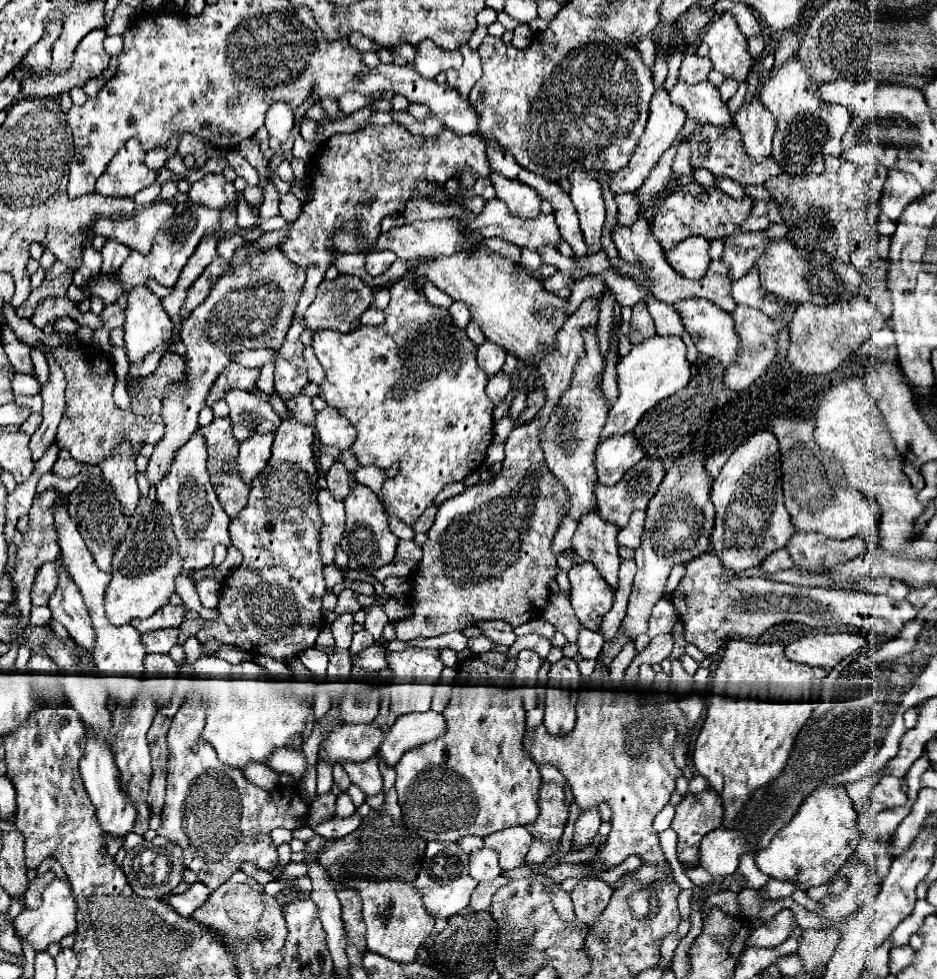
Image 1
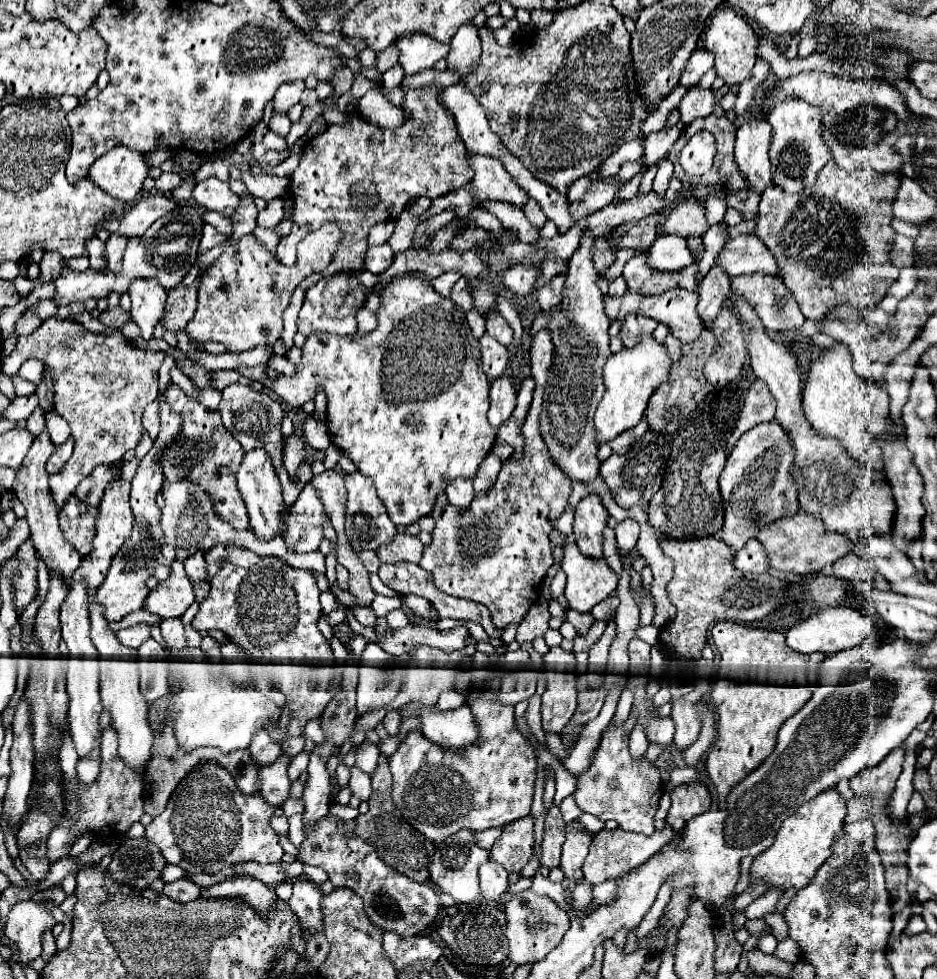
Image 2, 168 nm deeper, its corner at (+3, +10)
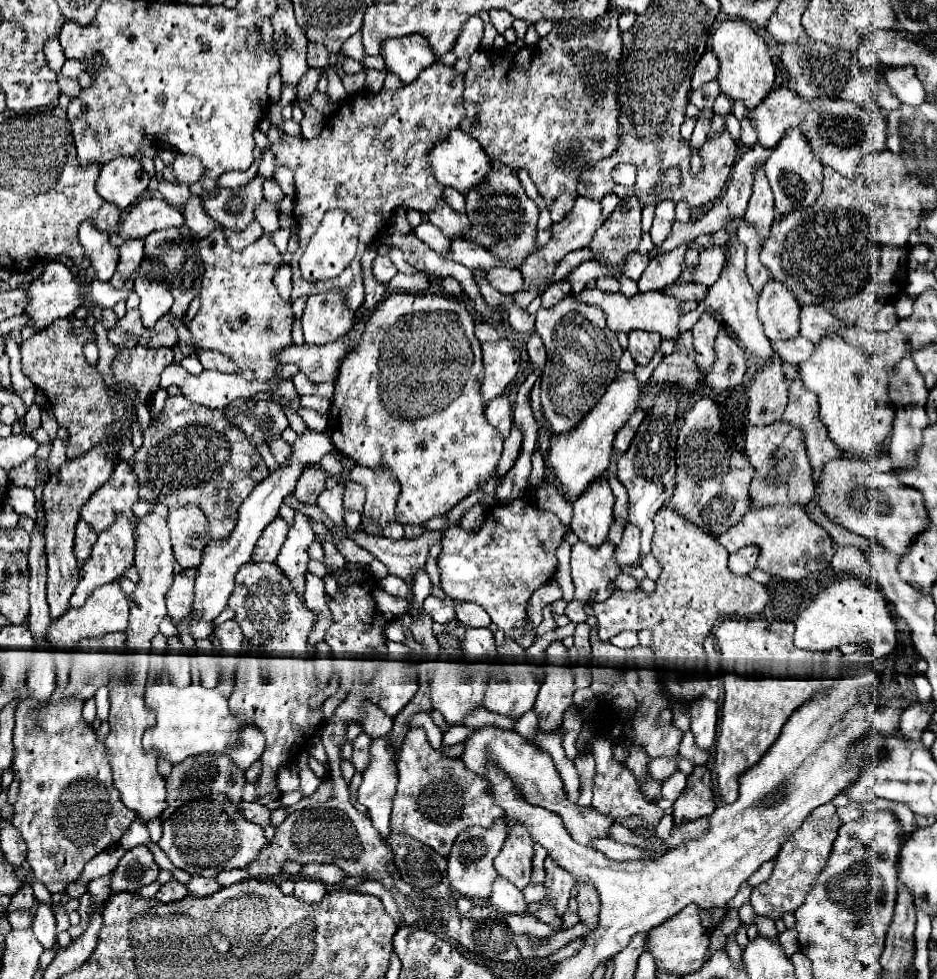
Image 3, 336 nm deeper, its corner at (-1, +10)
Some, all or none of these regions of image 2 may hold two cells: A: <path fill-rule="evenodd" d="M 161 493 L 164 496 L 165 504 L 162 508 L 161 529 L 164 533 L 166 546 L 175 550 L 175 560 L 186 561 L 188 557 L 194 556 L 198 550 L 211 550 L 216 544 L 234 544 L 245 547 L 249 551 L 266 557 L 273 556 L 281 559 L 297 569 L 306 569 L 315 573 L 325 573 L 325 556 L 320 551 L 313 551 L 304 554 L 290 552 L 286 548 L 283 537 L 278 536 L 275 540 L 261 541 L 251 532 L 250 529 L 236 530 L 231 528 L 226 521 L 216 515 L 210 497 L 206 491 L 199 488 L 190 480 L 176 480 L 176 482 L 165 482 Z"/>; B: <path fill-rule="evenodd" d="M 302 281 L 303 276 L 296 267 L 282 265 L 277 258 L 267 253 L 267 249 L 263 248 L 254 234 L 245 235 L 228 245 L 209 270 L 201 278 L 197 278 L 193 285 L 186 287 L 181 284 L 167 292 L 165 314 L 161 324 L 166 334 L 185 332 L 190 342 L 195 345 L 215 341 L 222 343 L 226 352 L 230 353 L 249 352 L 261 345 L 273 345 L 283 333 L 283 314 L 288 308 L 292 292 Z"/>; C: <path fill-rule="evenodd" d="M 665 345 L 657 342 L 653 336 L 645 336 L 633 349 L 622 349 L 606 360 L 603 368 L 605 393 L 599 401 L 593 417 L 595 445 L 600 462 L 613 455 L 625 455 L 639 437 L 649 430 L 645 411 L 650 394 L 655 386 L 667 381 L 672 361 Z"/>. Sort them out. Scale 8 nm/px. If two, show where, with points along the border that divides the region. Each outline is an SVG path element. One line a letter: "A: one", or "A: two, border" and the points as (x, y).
A: one
B: two, border (201, 278), (196, 294), (195, 312), (185, 327), (185, 331)
C: two, border (644, 416), (631, 428), (627, 428), (612, 440), (608, 440), (598, 447)

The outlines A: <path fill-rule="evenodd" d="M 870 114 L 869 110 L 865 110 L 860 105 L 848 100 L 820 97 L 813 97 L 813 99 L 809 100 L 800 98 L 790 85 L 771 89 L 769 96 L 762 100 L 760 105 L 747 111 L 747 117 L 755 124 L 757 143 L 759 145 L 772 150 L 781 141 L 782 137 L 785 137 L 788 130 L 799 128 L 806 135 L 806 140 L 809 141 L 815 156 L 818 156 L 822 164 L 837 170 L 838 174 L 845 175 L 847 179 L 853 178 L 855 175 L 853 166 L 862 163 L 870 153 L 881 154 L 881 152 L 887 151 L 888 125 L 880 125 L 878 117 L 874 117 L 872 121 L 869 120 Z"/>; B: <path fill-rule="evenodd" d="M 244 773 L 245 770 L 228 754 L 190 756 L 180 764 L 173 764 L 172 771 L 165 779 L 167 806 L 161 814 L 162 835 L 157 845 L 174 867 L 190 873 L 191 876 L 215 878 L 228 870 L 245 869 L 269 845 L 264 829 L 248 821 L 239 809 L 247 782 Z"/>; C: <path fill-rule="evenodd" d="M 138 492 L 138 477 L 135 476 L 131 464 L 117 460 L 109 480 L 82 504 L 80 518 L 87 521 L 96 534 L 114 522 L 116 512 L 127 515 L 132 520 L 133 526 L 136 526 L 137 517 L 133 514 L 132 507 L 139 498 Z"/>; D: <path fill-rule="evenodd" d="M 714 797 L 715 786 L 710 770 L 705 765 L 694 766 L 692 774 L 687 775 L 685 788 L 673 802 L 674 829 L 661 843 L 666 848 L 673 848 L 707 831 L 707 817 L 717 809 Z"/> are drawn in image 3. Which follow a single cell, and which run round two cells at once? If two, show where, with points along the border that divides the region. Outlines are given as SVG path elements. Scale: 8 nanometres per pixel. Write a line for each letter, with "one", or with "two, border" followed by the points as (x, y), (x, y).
A: one
B: two, border (239, 803), (231, 801), (222, 793), (211, 794), (186, 801), (163, 820)
C: one
D: two, border (706, 818), (700, 817), (674, 826)

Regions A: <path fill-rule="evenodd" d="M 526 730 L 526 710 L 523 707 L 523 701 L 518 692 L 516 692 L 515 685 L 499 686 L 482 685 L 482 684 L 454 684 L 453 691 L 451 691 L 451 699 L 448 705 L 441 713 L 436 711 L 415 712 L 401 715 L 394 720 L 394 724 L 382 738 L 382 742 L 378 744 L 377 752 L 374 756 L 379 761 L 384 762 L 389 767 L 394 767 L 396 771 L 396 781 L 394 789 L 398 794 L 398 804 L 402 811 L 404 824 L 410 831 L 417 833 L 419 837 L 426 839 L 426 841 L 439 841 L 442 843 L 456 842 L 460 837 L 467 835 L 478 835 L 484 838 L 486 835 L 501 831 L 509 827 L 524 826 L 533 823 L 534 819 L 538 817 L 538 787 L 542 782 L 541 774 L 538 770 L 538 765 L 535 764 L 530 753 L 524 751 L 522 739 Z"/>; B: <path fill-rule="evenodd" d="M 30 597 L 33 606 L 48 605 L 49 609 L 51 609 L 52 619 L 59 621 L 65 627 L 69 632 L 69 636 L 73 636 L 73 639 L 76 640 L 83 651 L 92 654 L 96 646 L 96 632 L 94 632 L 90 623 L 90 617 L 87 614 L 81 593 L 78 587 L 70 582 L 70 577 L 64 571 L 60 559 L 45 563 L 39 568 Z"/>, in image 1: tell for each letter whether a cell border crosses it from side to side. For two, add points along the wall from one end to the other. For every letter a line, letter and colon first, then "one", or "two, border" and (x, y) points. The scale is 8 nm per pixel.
A: two, border (441, 713), (445, 730), (435, 739), (409, 748), (397, 760), (394, 766)
B: two, border (54, 561), (57, 570), (57, 583), (50, 595), (48, 604)

